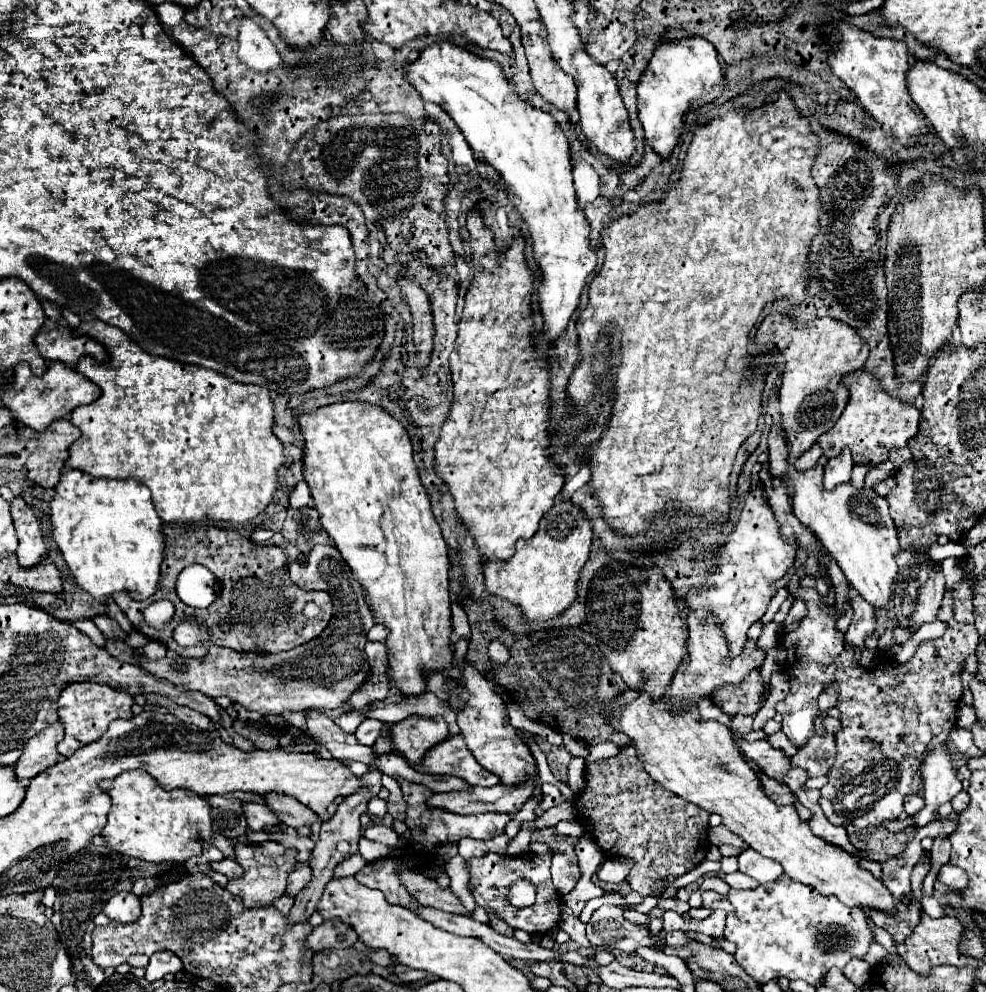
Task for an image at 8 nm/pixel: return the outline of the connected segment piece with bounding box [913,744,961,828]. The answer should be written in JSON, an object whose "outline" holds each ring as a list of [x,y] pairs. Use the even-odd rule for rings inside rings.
{"outline":[[[947,744],[935,746],[925,752],[921,776],[923,786],[927,786],[927,796],[925,808],[913,816],[917,828],[927,826],[931,820],[935,820],[937,808],[945,802],[951,802],[953,796],[961,790],[961,780],[957,778],[957,770],[951,764],[951,752]]]}

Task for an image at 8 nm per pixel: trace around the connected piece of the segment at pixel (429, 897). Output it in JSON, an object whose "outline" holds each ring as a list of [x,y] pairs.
{"outline":[[[401,870],[401,882],[413,894],[413,898],[417,898],[417,902],[423,906],[431,906],[443,912],[473,916],[473,912],[469,912],[449,888],[439,888],[435,878],[429,878],[423,872]]]}

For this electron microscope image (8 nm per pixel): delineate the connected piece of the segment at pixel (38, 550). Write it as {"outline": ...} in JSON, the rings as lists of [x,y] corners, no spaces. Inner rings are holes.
{"outline":[[[13,498],[11,516],[13,516],[17,538],[19,538],[19,548],[15,554],[23,568],[31,568],[47,556],[39,522],[23,498]]]}

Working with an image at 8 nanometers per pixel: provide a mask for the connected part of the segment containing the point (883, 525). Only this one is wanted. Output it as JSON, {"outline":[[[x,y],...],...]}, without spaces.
{"outline":[[[773,426],[769,432],[771,474],[773,478],[785,480],[791,486],[795,516],[801,520],[803,526],[813,530],[821,546],[827,548],[839,562],[847,582],[875,608],[885,608],[889,604],[891,586],[897,576],[895,554],[899,550],[899,536],[889,514],[887,500],[869,488],[855,488],[851,482],[845,482],[827,492],[823,488],[821,464],[799,472],[789,460],[787,438],[779,426]]]}

